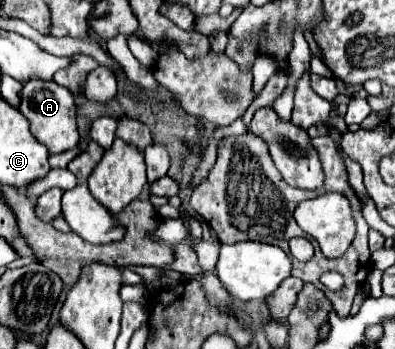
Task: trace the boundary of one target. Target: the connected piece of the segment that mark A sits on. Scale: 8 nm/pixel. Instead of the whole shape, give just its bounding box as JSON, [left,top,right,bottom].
[18,79,78,153]

